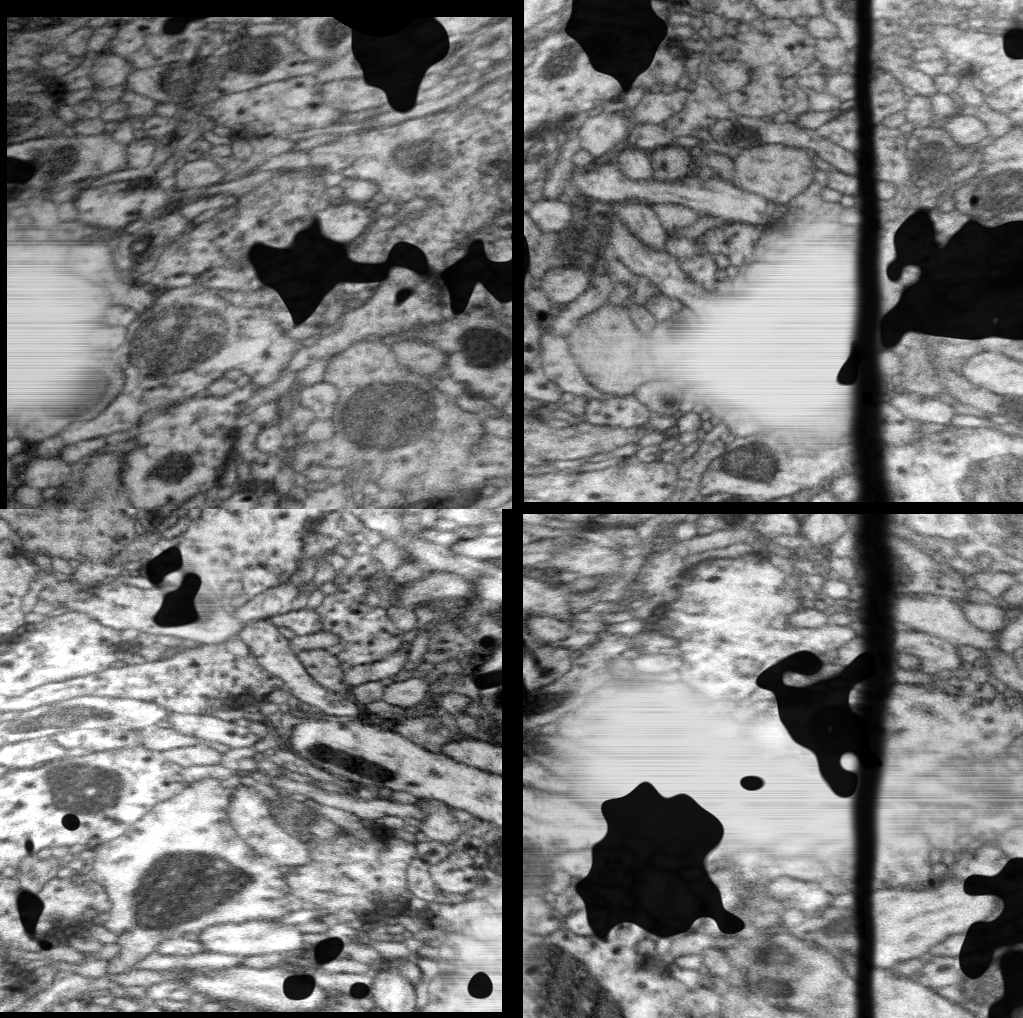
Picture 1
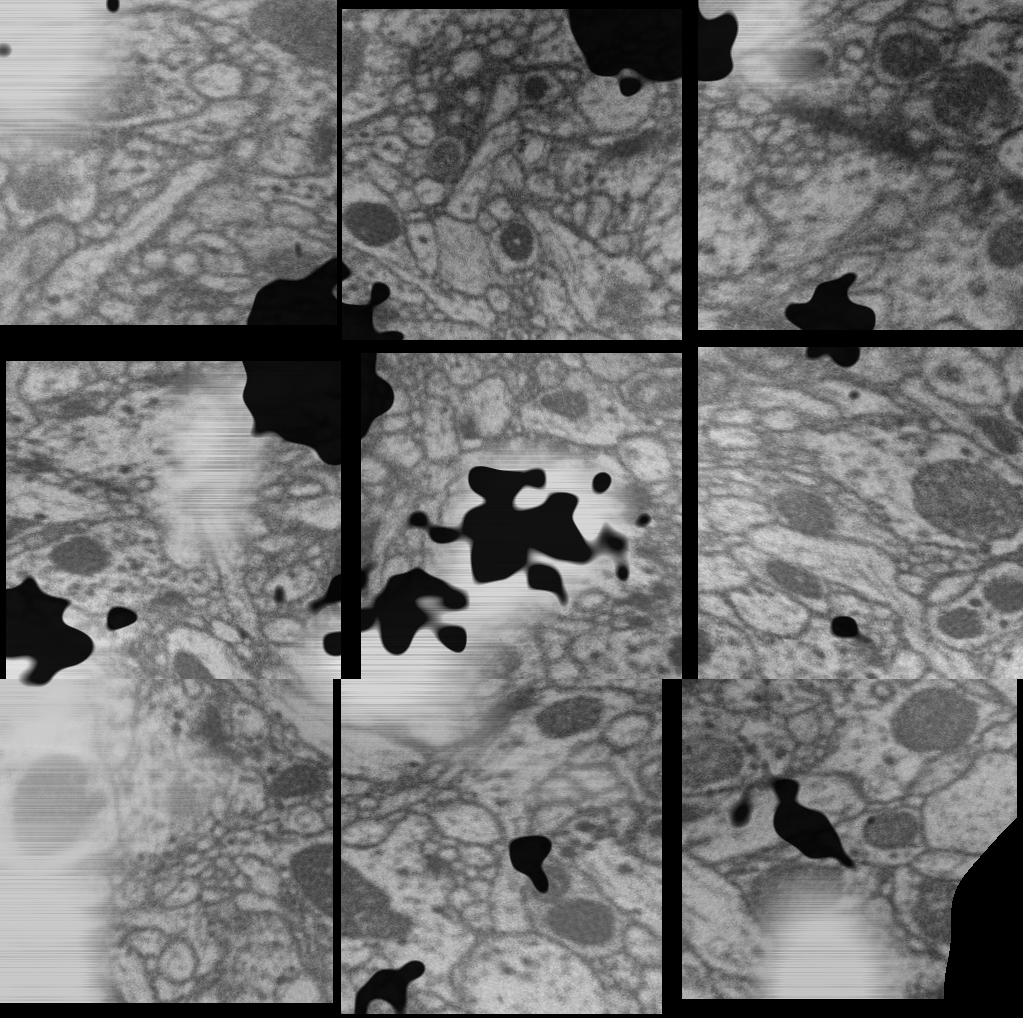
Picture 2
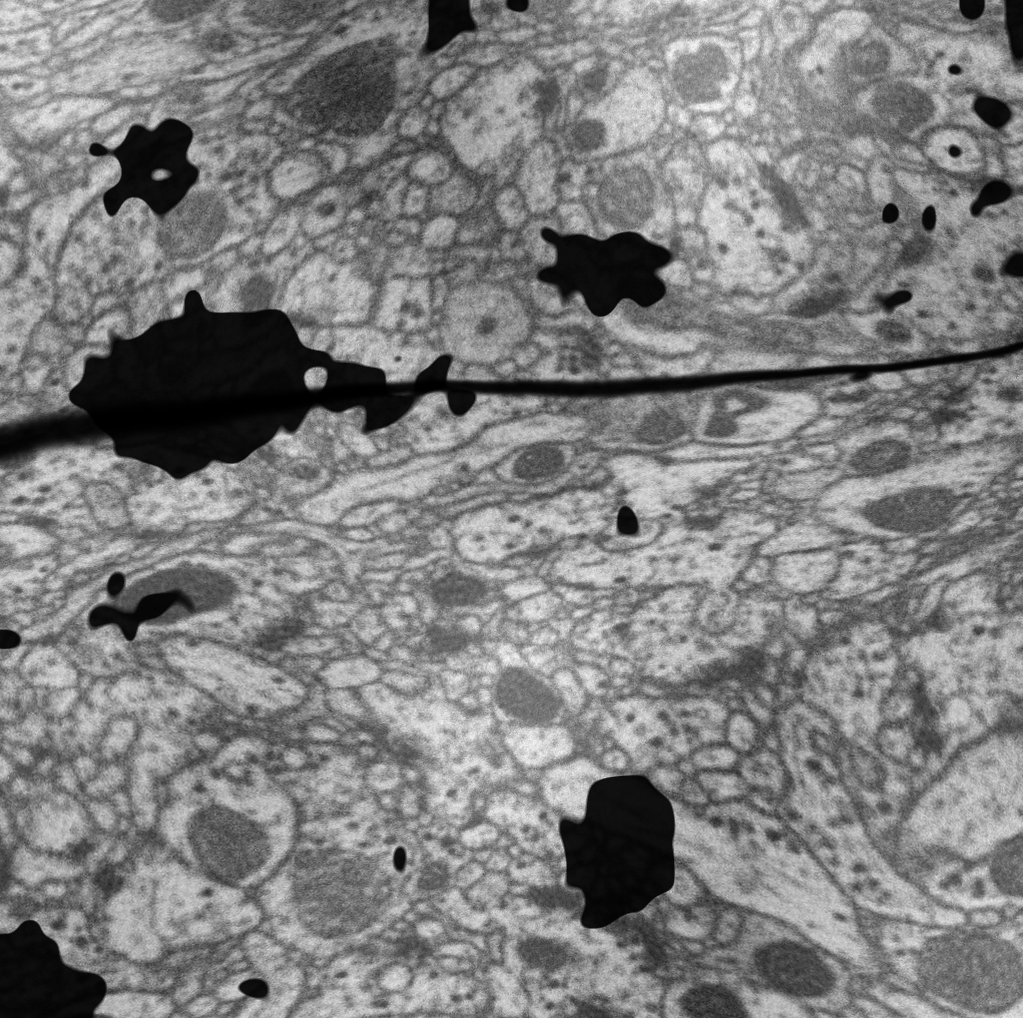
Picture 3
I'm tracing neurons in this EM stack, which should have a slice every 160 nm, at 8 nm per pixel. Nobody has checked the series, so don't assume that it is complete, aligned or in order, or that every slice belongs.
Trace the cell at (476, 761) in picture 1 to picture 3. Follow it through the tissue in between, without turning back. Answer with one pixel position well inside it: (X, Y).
(532, 747)

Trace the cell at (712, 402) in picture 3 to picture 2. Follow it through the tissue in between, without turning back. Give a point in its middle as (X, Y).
(647, 459)

